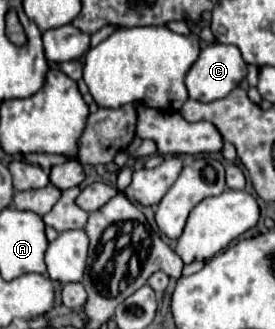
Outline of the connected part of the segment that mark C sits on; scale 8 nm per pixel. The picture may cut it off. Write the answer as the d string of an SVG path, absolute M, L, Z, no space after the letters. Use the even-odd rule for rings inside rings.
M211 43L201 51L199 59L189 69L189 73L185 77L185 87L187 87L191 99L201 101L201 103L211 103L211 101L217 101L217 99L223 99L225 95L229 95L229 91L233 91L233 87L237 87L245 79L245 75L247 75L247 63L243 61L239 47Z

